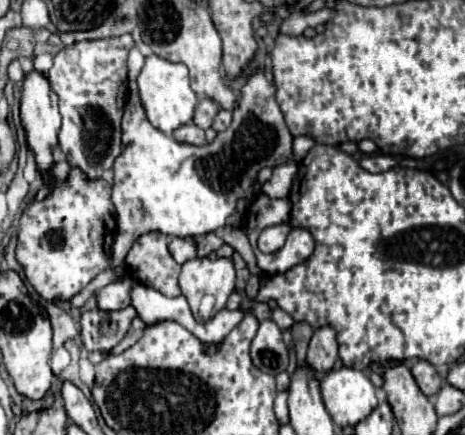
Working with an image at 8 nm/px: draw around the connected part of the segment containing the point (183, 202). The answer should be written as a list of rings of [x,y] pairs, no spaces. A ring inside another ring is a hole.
[[[132,47],[128,55],[128,99],[122,117],[122,153],[114,163],[112,201],[118,229],[112,245],[112,261],[104,273],[70,299],[70,305],[76,309],[106,283],[124,275],[124,257],[140,235],[160,231],[176,237],[200,237],[218,231],[236,211],[240,199],[250,201],[254,197],[254,183],[260,169],[292,161],[292,135],[276,103],[276,87],[262,69],[254,71],[240,89],[230,127],[220,131],[212,143],[198,147],[176,141],[148,121],[136,87],[142,63],[144,55],[138,47]]]

